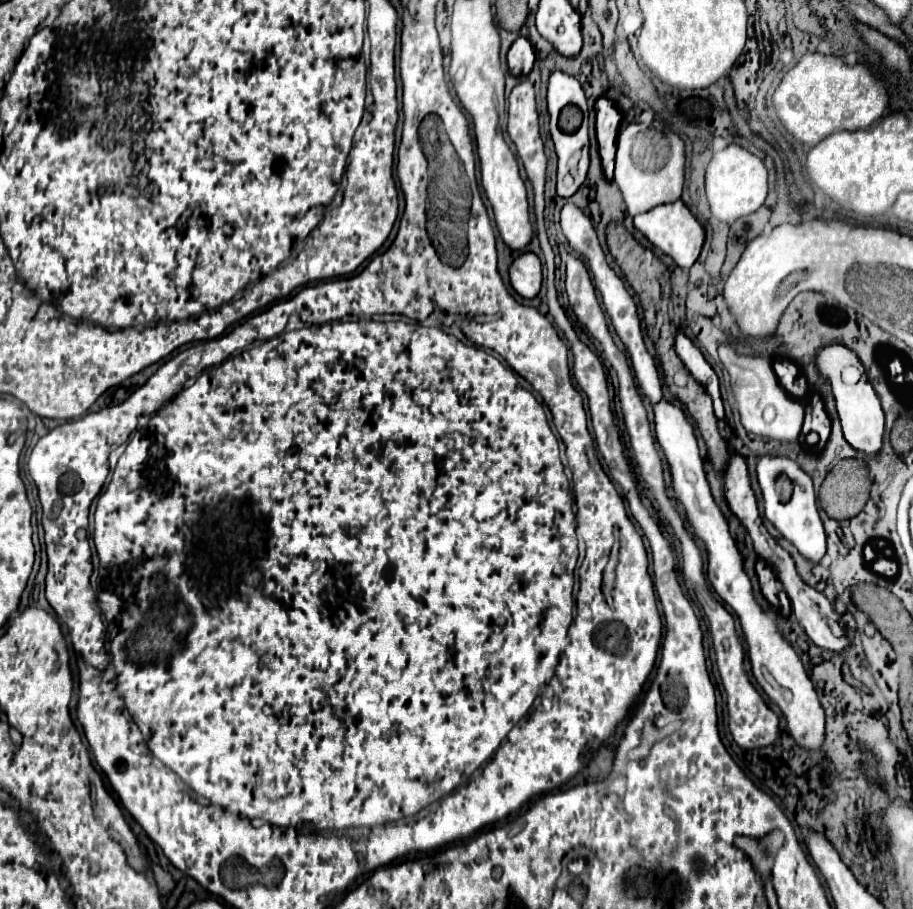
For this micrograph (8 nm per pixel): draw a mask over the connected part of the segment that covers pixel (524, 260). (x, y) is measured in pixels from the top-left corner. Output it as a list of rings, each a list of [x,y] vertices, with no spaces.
[[[522,252],[510,264],[510,282],[520,296],[534,298],[540,292],[540,284],[542,284],[540,258],[534,252]]]

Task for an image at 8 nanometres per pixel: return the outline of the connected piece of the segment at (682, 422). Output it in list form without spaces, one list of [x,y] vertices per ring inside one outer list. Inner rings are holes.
[[[662,400],[660,404],[654,406],[654,432],[656,432],[656,440],[662,448],[662,452],[666,456],[668,468],[670,468],[674,496],[686,512],[686,520],[690,524],[694,536],[698,540],[702,540],[706,546],[708,580],[710,580],[712,588],[716,590],[716,594],[734,610],[734,614],[738,616],[738,620],[742,624],[744,638],[748,644],[748,656],[752,662],[752,674],[754,674],[756,682],[762,686],[762,690],[768,694],[768,698],[774,704],[778,704],[778,708],[782,710],[782,714],[786,718],[788,734],[794,738],[794,742],[808,752],[820,752],[824,746],[824,738],[826,738],[824,708],[820,706],[816,688],[814,688],[812,680],[808,678],[798,654],[782,638],[778,626],[762,612],[762,608],[756,604],[756,600],[752,596],[752,584],[742,568],[742,556],[736,548],[734,538],[728,532],[728,522],[726,522],[724,514],[720,512],[720,508],[716,506],[714,498],[712,498],[712,492],[710,492],[710,486],[708,486],[708,480],[704,474],[702,458],[698,454],[698,442],[696,442],[692,424],[684,416],[682,408],[672,406],[670,402]],[[776,686],[788,688],[792,692],[792,702],[786,702]]]

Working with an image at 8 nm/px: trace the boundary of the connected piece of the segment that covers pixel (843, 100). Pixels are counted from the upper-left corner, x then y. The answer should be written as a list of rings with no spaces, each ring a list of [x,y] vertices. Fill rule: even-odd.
[[[806,54],[784,74],[782,82],[774,90],[772,104],[784,130],[802,146],[812,148],[834,132],[852,132],[876,122],[888,106],[888,94],[884,84],[878,82],[862,64],[848,66],[836,56]]]

